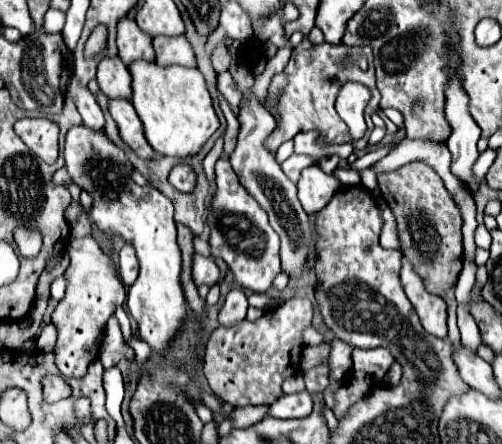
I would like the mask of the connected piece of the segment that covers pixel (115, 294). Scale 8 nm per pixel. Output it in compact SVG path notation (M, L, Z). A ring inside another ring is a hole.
M92 236L74 238L68 244L70 266L64 272L68 286L64 298L58 302L52 312L52 324L58 330L56 340L56 366L66 378L80 378L86 374L86 368L92 360L98 358L98 342L106 328L108 318L114 314L114 308L126 300L124 284L116 272L116 266L100 244Z

